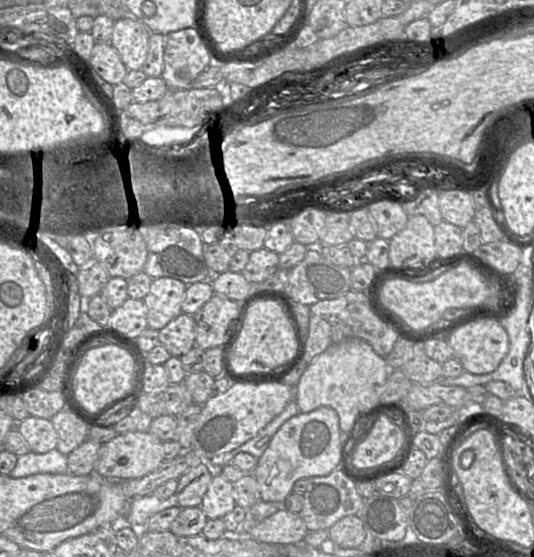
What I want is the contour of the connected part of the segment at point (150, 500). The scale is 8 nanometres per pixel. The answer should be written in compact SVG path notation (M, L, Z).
M175 494L167 499L158 499L152 495L133 499L129 503L129 514L126 517L126 523L120 523L119 525L129 525L132 528L144 530L147 520L151 516L177 505L178 499Z

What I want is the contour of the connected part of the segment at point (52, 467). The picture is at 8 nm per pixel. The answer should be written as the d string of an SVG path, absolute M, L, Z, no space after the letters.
M52 449L46 453L28 453L18 456L14 469L9 474L13 478L27 477L38 473L62 474L68 472L67 456Z

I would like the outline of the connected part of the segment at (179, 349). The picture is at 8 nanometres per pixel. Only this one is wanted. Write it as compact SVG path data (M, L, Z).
M181 313L158 332L158 342L171 356L181 357L195 347L193 315Z

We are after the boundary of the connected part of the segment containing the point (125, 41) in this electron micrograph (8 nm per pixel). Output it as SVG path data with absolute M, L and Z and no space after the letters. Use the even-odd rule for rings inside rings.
M123 17L115 20L110 44L128 70L139 70L144 64L151 31L139 19Z

